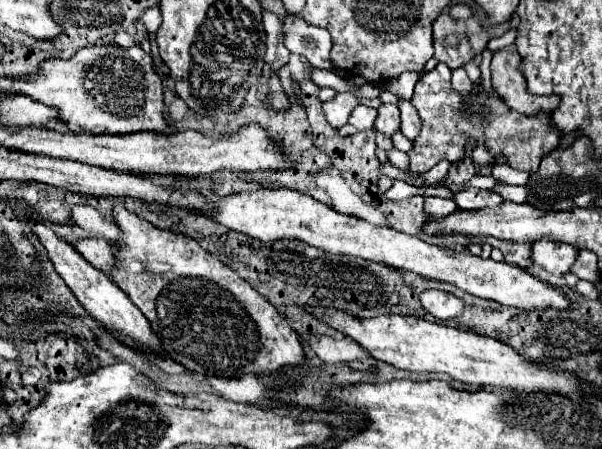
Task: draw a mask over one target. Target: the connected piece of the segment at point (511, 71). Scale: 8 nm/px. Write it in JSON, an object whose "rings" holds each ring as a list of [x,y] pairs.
{"rings":[[[514,45],[496,51],[492,59],[492,85],[496,87],[496,93],[502,95],[504,103],[522,113],[522,115],[538,115],[546,111],[554,111],[560,105],[558,95],[546,95],[546,97],[536,97],[530,95],[526,89],[526,79],[520,71],[520,55],[514,49]]]}

